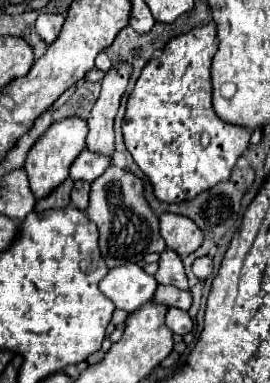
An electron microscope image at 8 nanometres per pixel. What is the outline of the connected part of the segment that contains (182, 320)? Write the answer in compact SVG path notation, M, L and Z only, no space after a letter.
M167 309L167 327L175 333L175 335L187 335L193 327L193 321L189 317L187 311L181 309Z

